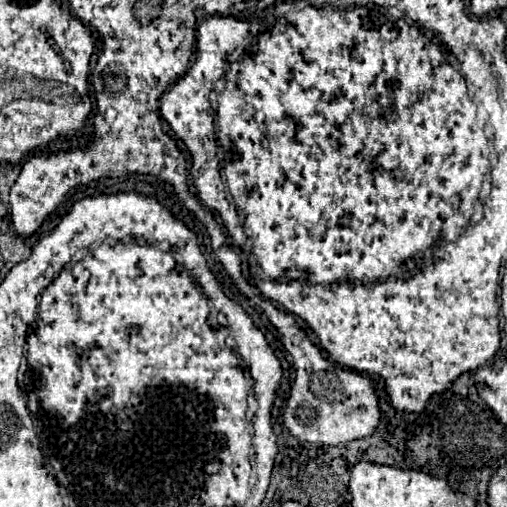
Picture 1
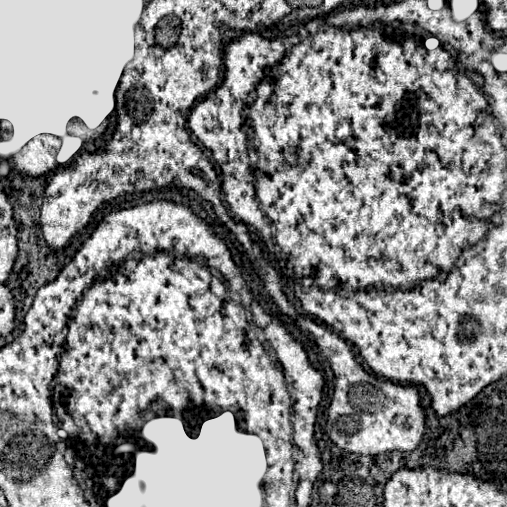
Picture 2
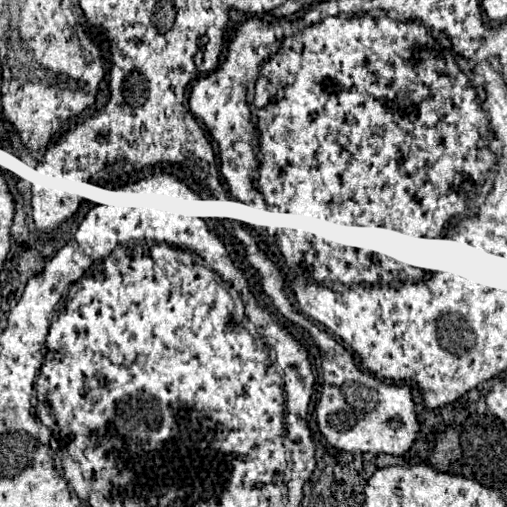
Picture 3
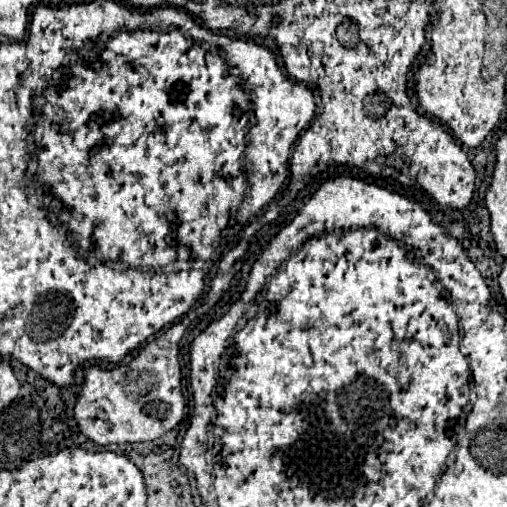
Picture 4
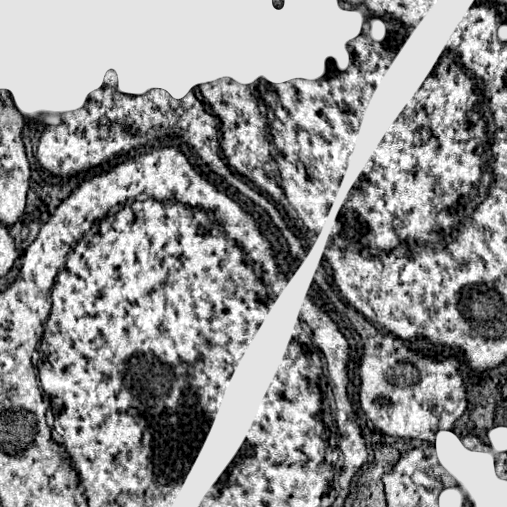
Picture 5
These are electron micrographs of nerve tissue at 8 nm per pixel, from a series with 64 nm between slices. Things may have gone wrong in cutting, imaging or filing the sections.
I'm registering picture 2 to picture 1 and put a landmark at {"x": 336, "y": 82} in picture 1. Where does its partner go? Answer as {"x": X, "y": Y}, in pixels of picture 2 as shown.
{"x": 362, "y": 96}

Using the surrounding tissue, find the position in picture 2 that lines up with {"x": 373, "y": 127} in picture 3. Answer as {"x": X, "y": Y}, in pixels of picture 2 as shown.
{"x": 377, "y": 143}

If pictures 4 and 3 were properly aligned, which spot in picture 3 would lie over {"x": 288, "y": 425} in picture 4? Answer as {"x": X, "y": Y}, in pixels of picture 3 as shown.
{"x": 215, "y": 435}

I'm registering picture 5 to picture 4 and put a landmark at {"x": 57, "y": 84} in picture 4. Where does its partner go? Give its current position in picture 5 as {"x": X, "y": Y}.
{"x": 478, "y": 80}

